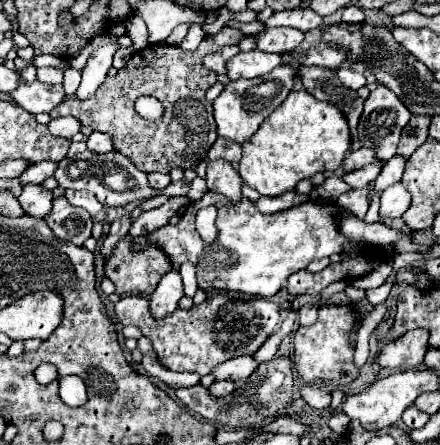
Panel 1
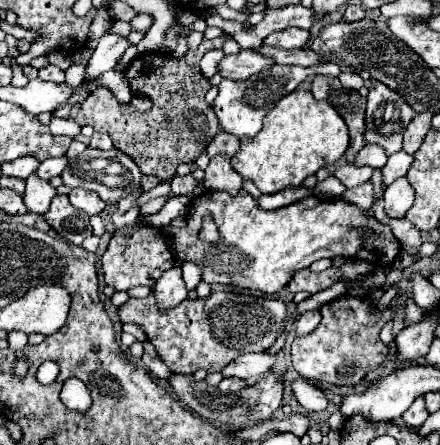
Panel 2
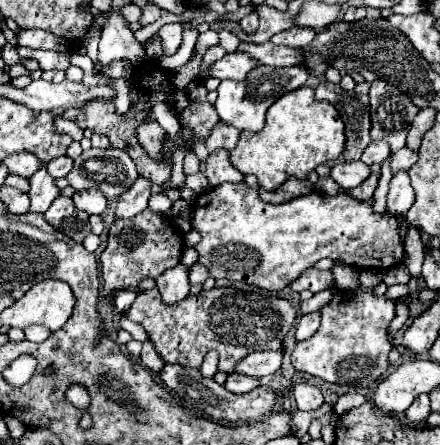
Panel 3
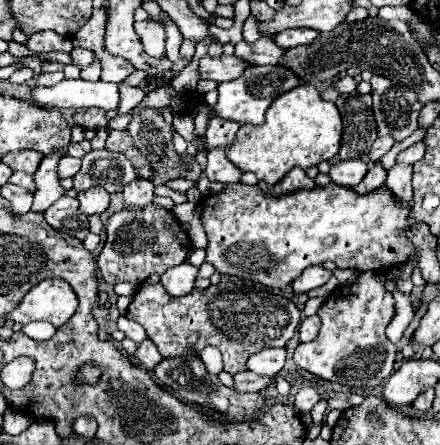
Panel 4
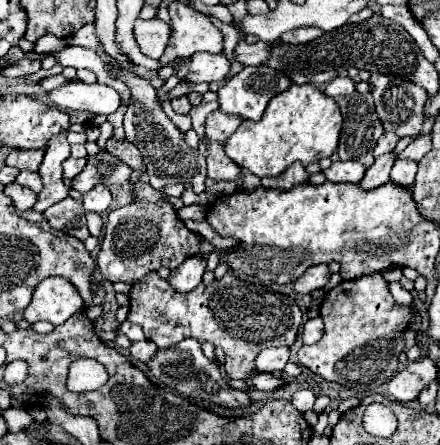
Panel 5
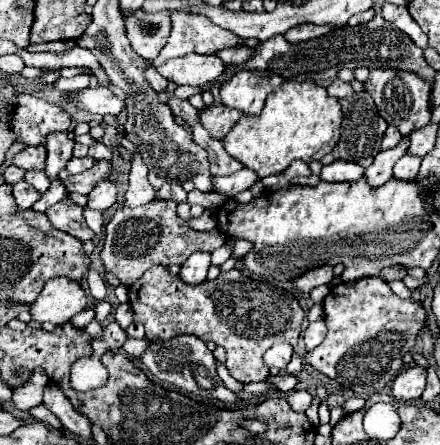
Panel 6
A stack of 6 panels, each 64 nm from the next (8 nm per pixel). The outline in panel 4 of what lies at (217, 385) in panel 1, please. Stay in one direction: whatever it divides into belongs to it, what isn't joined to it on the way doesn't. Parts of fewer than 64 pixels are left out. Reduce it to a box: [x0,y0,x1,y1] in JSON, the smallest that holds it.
[234,370,274,392]

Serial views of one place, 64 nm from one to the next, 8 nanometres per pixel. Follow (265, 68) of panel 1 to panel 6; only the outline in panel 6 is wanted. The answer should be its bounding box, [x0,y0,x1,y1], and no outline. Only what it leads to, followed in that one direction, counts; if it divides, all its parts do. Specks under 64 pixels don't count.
[156,54,224,86]

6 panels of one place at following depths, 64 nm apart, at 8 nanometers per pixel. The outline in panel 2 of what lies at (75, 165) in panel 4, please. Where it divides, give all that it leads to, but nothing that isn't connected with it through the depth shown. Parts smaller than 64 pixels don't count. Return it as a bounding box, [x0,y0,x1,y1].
[34,156,68,180]

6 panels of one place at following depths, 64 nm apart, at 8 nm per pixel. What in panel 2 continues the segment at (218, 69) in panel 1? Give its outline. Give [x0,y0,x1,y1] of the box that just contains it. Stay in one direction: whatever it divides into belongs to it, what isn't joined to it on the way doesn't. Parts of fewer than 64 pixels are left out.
[199,48,224,79]

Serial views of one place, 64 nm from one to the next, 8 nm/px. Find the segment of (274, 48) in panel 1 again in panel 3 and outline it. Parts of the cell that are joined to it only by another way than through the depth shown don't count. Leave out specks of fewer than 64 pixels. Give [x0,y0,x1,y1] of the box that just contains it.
[272,28,316,48]

